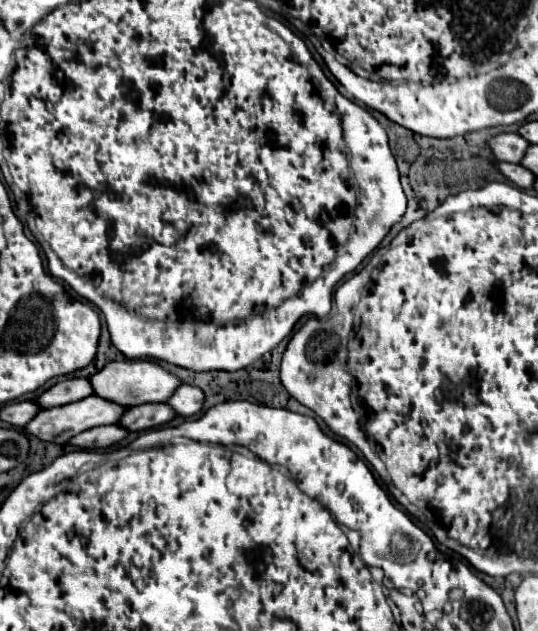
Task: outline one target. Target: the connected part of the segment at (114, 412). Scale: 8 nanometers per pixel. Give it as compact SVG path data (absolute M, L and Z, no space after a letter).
M89 395L81 401L69 403L65 407L51 407L51 409L43 409L41 415L37 415L37 419L33 419L25 429L27 433L43 439L43 441L53 441L53 443L67 443L69 439L73 439L75 435L79 435L81 431L89 429L89 427L97 427L97 425L109 425L109 423L119 423L119 419L123 417L123 413L127 411L127 407L111 401L111 399L103 399L99 395Z

